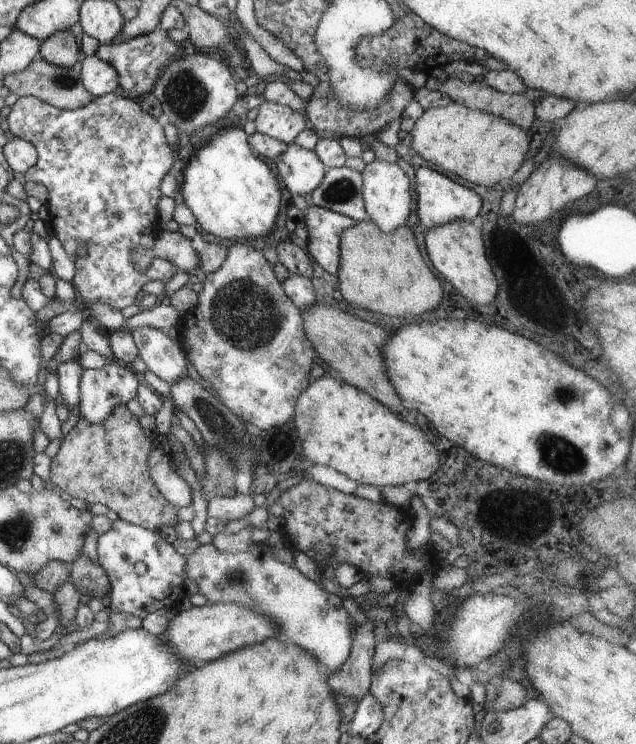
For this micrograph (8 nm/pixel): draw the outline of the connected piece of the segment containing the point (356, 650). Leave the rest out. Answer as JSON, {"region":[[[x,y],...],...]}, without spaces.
{"region":[[[354,627],[351,637],[352,648],[348,660],[340,671],[328,676],[328,682],[336,694],[344,691],[344,694],[359,702],[371,687],[376,640],[372,631],[365,632],[361,627]]]}

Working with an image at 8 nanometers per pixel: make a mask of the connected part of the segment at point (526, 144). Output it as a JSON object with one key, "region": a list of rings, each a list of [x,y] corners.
{"region":[[[454,101],[443,107],[425,110],[415,120],[411,135],[411,147],[421,160],[430,160],[446,170],[448,175],[454,174],[482,186],[507,184],[522,162],[531,155],[536,142],[523,128],[509,120]]]}

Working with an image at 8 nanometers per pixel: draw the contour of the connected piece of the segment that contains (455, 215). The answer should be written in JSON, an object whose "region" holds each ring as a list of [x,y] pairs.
{"region":[[[421,163],[415,166],[414,190],[416,190],[416,216],[424,228],[434,228],[444,223],[465,220],[472,221],[478,216],[482,200],[473,190],[468,189],[450,179],[450,176],[423,167]]]}

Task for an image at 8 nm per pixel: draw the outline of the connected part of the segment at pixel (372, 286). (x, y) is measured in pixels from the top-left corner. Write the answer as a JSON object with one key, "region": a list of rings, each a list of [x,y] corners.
{"region":[[[369,218],[357,222],[340,235],[340,262],[337,276],[340,290],[348,303],[388,316],[418,316],[438,308],[442,284],[420,253],[408,225],[384,232]]]}

